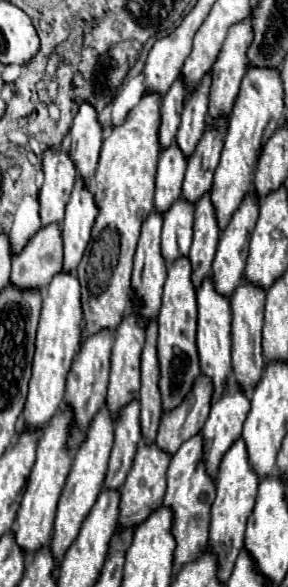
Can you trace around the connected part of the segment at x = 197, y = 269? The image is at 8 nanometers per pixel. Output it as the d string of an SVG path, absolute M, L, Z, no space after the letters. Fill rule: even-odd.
M210 194L198 202L194 208L194 242L190 248L190 264L192 264L192 284L198 290L200 284L210 276L212 260L218 246L218 222L214 214L214 206L210 202Z

